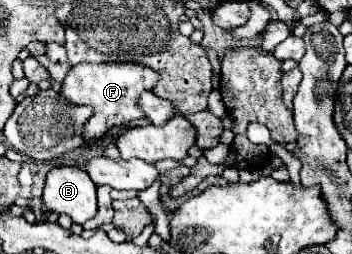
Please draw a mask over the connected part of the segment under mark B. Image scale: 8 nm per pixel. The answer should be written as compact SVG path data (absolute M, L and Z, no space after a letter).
M54 167L46 177L44 205L48 207L48 211L54 211L58 215L66 213L74 223L82 225L96 215L96 185L80 167Z

